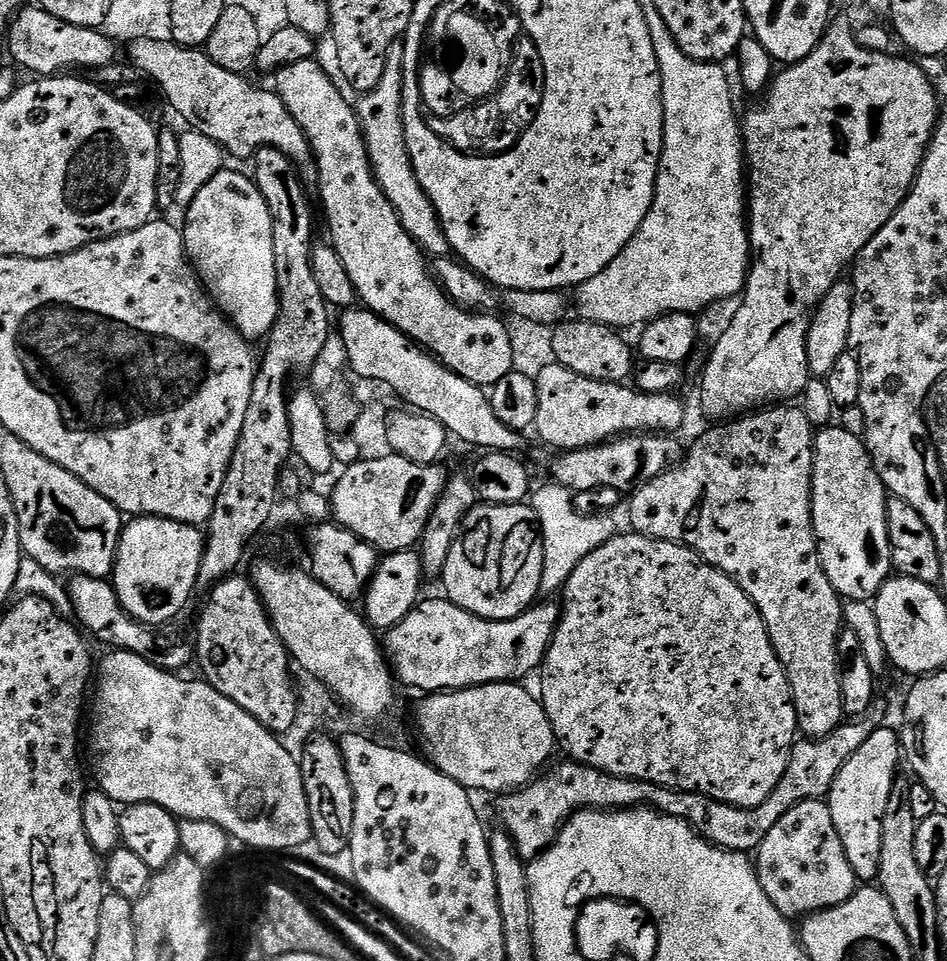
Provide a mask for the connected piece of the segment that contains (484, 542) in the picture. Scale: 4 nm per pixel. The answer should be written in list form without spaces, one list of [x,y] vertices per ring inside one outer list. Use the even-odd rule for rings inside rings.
[[[477,503],[464,519],[460,537],[446,558],[442,583],[447,599],[465,608],[466,611],[487,620],[509,620],[527,612],[537,603],[541,595],[540,583],[544,569],[544,540],[540,537],[540,520],[536,511],[527,503],[522,504],[485,504]]]

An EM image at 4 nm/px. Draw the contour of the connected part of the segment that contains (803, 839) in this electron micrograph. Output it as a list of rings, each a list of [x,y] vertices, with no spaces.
[[[807,800],[794,806],[794,810],[766,834],[762,846],[754,853],[754,863],[766,898],[789,918],[807,918],[813,912],[842,906],[858,887],[850,858],[846,858],[846,850],[842,850],[842,838],[838,838],[838,830],[834,830],[834,818],[830,818],[824,800]]]

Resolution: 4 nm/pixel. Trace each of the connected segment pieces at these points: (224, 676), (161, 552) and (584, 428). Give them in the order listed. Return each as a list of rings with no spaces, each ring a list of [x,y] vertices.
[[[233,574],[227,576],[220,584],[216,585],[215,588],[211,589],[210,595],[212,596],[208,600],[208,605],[200,612],[200,621],[196,624],[196,636],[194,635],[194,656],[198,661],[200,660],[200,668],[203,679],[213,688],[221,692],[226,698],[230,698],[230,702],[234,702],[238,706],[242,706],[242,710],[246,710],[246,714],[250,714],[258,723],[264,728],[270,729],[272,732],[277,734],[285,734],[296,724],[296,715],[300,712],[300,704],[296,701],[298,697],[298,688],[294,683],[294,676],[292,680],[292,668],[293,665],[290,663],[290,657],[286,646],[278,638],[278,634],[274,630],[272,625],[272,619],[268,617],[267,610],[264,609],[264,604],[260,601],[260,595],[256,593],[256,589],[252,587],[252,581],[247,575],[240,576],[241,574]]]
[[[137,516],[123,525],[120,534],[120,545],[116,551],[116,564],[112,567],[110,583],[115,588],[120,605],[139,624],[168,626],[172,619],[183,610],[197,591],[196,579],[204,553],[206,536],[195,524],[183,524],[167,520],[161,516]]]
[[[557,363],[546,367],[546,370],[543,370],[542,374],[535,378],[535,382],[536,389],[538,390],[538,414],[536,415],[534,432],[537,432],[546,443],[560,448],[556,450],[573,452],[579,448],[593,448],[595,444],[606,444],[608,441],[615,440],[625,434],[672,434],[675,433],[675,428],[680,428],[684,424],[684,404],[679,400],[679,395],[676,394],[650,394],[649,392],[639,391],[632,386],[625,386],[624,384],[607,384],[601,380],[586,378],[582,374],[574,374],[574,370],[566,370]]]

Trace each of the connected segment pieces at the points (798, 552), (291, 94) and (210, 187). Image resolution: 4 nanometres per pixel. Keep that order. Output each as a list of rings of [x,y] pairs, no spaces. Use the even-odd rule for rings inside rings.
[[[772,406],[755,414],[745,414],[731,422],[720,422],[709,432],[704,432],[696,440],[692,449],[687,449],[686,455],[675,466],[662,473],[658,478],[639,485],[635,489],[636,497],[628,508],[628,520],[632,523],[631,531],[636,534],[652,536],[656,540],[673,540],[675,544],[684,544],[692,548],[707,564],[712,564],[719,572],[724,572],[730,579],[736,581],[751,600],[756,603],[764,625],[772,639],[774,650],[784,664],[784,673],[792,687],[792,701],[796,707],[796,726],[805,737],[823,738],[831,736],[833,730],[845,723],[846,715],[843,708],[843,692],[841,682],[842,656],[838,651],[840,636],[845,627],[844,604],[842,598],[830,586],[830,578],[826,578],[826,570],[820,561],[820,551],[816,545],[816,535],[812,529],[812,471],[816,458],[816,437],[810,421],[806,418],[803,407]]]
[[[315,59],[303,60],[297,64],[287,64],[284,68],[279,69],[275,73],[276,85],[275,91],[282,98],[282,102],[290,110],[290,114],[294,114],[294,122],[298,122],[298,126],[302,126],[302,130],[306,134],[306,138],[312,147],[312,155],[316,162],[316,168],[320,172],[320,182],[318,185],[318,193],[320,192],[320,200],[324,203],[324,212],[328,215],[328,228],[332,231],[332,239],[330,244],[336,249],[338,258],[342,260],[343,266],[346,268],[347,274],[350,276],[350,282],[353,283],[355,293],[358,297],[359,303],[368,311],[373,312],[375,316],[379,316],[381,320],[385,320],[387,324],[393,324],[398,331],[403,332],[413,345],[419,346],[427,350],[431,355],[435,356],[444,367],[449,368],[450,371],[456,372],[462,378],[466,378],[470,382],[479,384],[481,386],[491,386],[502,382],[502,378],[506,378],[506,374],[513,372],[512,358],[511,358],[511,336],[508,333],[509,325],[503,320],[500,321],[498,317],[492,316],[496,314],[489,314],[484,310],[469,310],[462,308],[458,304],[453,304],[452,299],[445,296],[444,289],[436,282],[433,269],[430,267],[429,261],[426,259],[425,253],[414,242],[414,238],[410,238],[410,234],[402,226],[402,222],[398,218],[398,214],[394,210],[394,206],[386,198],[386,194],[380,189],[380,184],[377,182],[375,176],[372,174],[372,163],[368,157],[368,147],[364,141],[364,131],[360,128],[360,120],[356,117],[356,109],[342,93],[336,89],[336,84],[330,77],[324,73],[324,68],[320,64],[316,64]]]
[[[222,170],[218,174],[214,174],[214,178],[210,178],[210,182],[206,182],[206,186],[202,186],[202,190],[198,190],[198,194],[194,198],[192,204],[187,205],[188,225],[183,225],[184,233],[184,251],[187,252],[189,261],[193,268],[196,269],[197,276],[200,277],[209,297],[214,298],[221,312],[231,320],[232,324],[241,336],[249,342],[255,340],[263,341],[271,332],[274,322],[280,313],[280,295],[278,294],[278,286],[276,285],[276,271],[274,270],[274,242],[272,241],[272,215],[266,206],[266,198],[262,198],[262,194],[258,190],[255,179],[251,175],[243,176],[240,172],[228,172]]]

